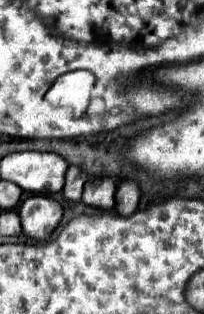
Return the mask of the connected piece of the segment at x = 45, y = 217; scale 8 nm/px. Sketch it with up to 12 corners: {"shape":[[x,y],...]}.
{"shape":[[32,195],[18,207],[24,233],[46,241],[62,205]]}

